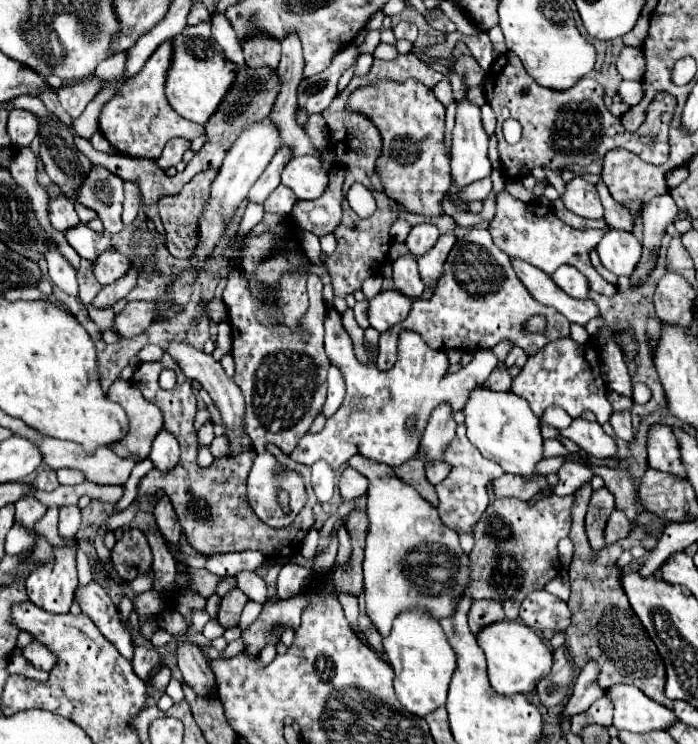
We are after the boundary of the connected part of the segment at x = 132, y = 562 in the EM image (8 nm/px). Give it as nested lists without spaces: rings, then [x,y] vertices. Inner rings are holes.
[[[128,527],[128,541],[116,541],[112,549],[112,565],[126,583],[150,571],[152,551],[146,535],[138,527]]]

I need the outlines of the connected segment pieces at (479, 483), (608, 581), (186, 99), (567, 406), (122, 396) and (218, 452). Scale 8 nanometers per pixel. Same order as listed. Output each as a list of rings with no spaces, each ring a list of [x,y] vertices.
[[[458,425],[458,431],[456,431],[456,437],[446,445],[444,449],[444,461],[450,465],[450,473],[448,477],[436,485],[436,493],[438,493],[438,499],[440,499],[440,507],[438,507],[438,513],[440,513],[440,519],[446,527],[454,529],[460,537],[460,547],[464,553],[470,553],[472,551],[472,545],[474,545],[474,539],[472,539],[472,527],[476,525],[476,521],[480,521],[484,509],[488,507],[488,491],[486,491],[486,485],[500,477],[504,471],[496,469],[496,463],[482,457],[478,453],[478,449],[468,443],[466,439],[466,427],[464,425]]]
[[[584,485],[580,491],[574,493],[576,501],[572,505],[572,529],[570,539],[576,547],[572,563],[570,563],[570,587],[572,595],[568,601],[568,607],[572,611],[572,625],[566,629],[566,647],[574,661],[574,665],[584,667],[590,659],[594,659],[600,665],[600,677],[598,683],[602,689],[608,689],[618,683],[634,685],[644,695],[654,699],[656,703],[672,709],[672,701],[664,695],[664,683],[666,683],[666,671],[664,663],[656,651],[656,645],[644,631],[640,619],[632,611],[628,597],[622,589],[622,571],[616,569],[616,561],[622,555],[622,547],[608,545],[600,553],[594,553],[588,545],[588,537],[584,531],[584,515],[586,507],[592,495],[592,487]]]
[[[210,21],[184,29],[172,41],[174,59],[166,81],[168,103],[184,119],[194,121],[198,125],[206,125],[208,117],[212,117],[212,113],[216,111],[216,105],[220,105],[224,93],[228,93],[228,85],[232,85],[236,77],[236,65],[226,59],[222,47],[214,43],[210,33]]]
[[[570,337],[552,341],[546,345],[546,349],[530,357],[522,373],[512,381],[510,393],[524,397],[536,417],[542,417],[548,407],[562,407],[572,419],[590,409],[598,417],[598,423],[604,425],[610,421],[612,415],[612,405],[606,399],[606,385],[600,377],[598,351],[590,343],[580,345]]]
[[[122,379],[110,385],[108,399],[120,403],[130,419],[128,435],[110,449],[120,457],[134,457],[136,461],[148,459],[152,441],[156,433],[160,433],[160,429],[164,427],[162,411],[154,403],[146,401],[142,393],[136,391],[136,387]]]
[[[222,435],[222,437],[216,437],[214,441],[212,441],[212,445],[210,445],[210,451],[212,451],[212,455],[218,459],[218,457],[226,457],[228,455],[228,441],[226,441],[226,437]]]

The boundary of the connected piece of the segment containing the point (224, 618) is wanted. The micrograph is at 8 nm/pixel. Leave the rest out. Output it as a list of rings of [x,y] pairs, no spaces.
[[[240,589],[228,591],[228,593],[222,597],[222,605],[220,605],[220,611],[218,611],[218,623],[220,623],[224,629],[236,627],[238,621],[240,621],[240,613],[242,613],[242,609],[244,609],[244,605],[246,605],[248,601],[250,601],[250,599],[246,599],[246,595],[244,595]]]

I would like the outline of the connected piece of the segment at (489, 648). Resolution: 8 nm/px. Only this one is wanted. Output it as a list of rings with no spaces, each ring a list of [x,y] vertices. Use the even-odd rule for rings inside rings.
[[[500,621],[484,627],[478,633],[478,645],[488,661],[490,685],[500,695],[530,693],[552,671],[552,649],[520,621]]]

